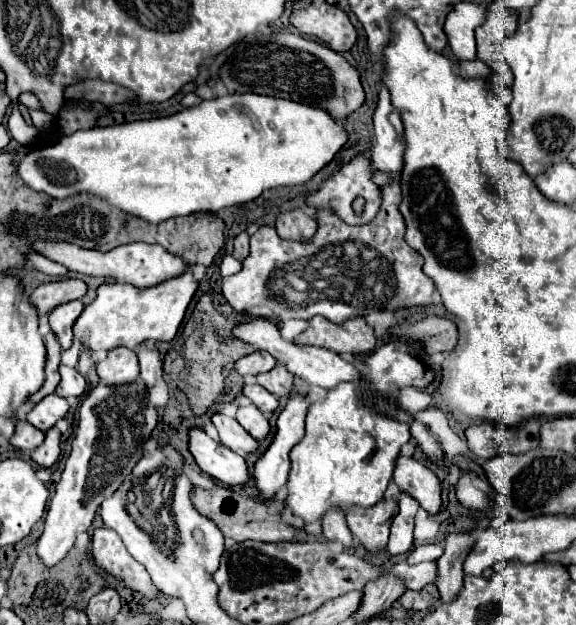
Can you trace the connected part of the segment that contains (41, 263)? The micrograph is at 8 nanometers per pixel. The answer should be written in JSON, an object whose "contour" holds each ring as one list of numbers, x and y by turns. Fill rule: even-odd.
{"contour":[[29,253,27,254,27,260,32,264,32,266,47,274,52,276,64,276,69,271,59,263,53,262,44,256,37,253]]}

